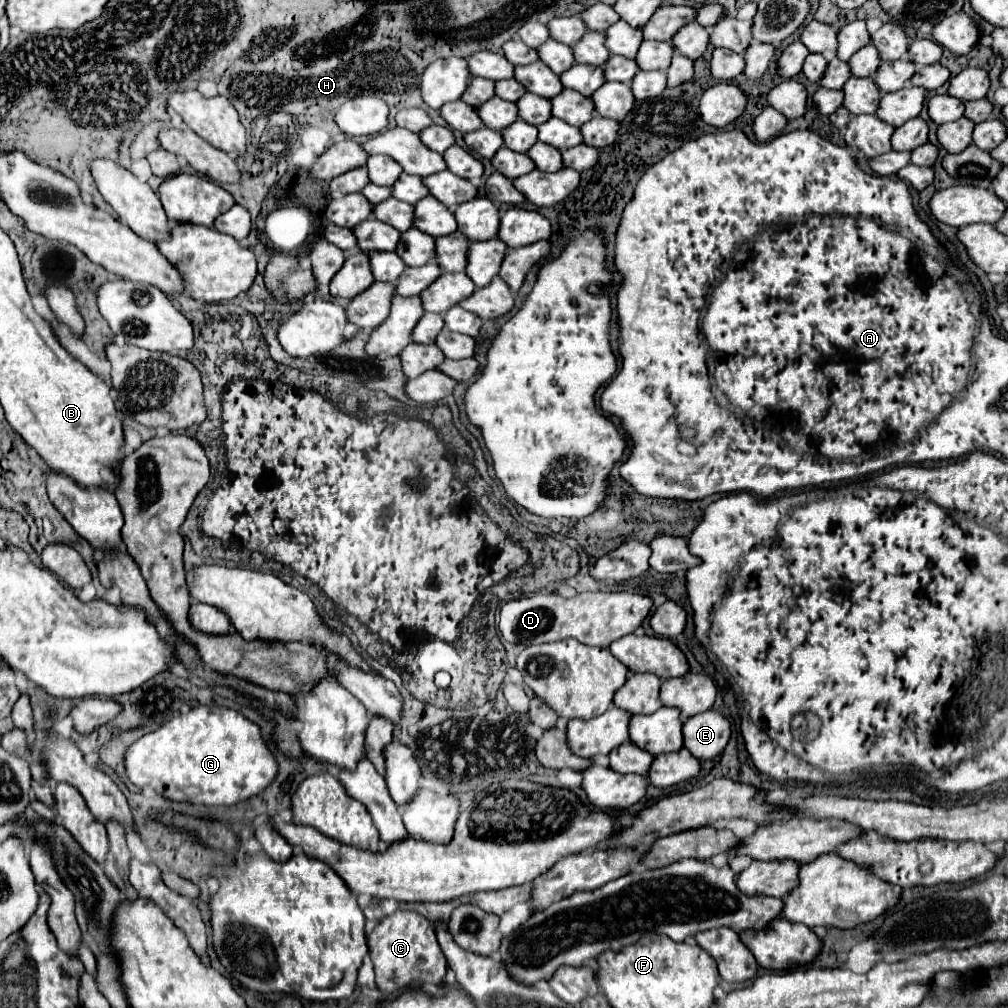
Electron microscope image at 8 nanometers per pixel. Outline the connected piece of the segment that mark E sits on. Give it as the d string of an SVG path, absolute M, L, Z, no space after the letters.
M708 709L706 713L694 715L684 723L684 747L698 759L718 757L730 741L730 723L716 711Z

